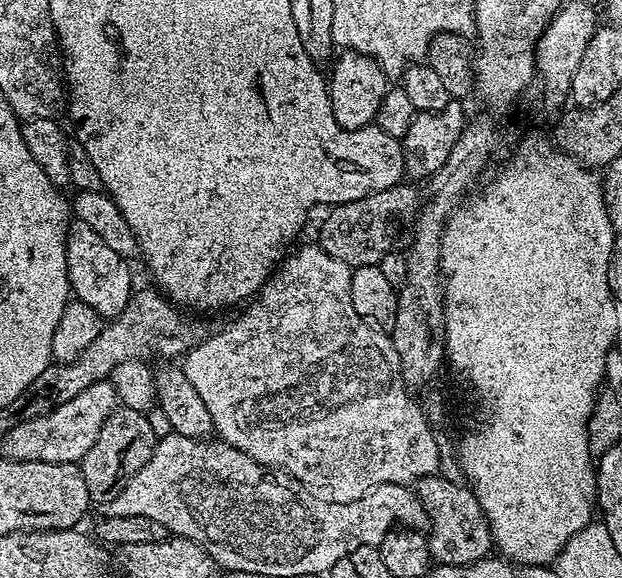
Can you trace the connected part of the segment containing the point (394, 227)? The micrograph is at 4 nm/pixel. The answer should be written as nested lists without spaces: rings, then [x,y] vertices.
[[[401,182],[389,190],[357,198],[357,202],[334,205],[319,228],[319,247],[333,254],[333,258],[341,258],[341,262],[348,264],[353,270],[378,264],[381,258],[385,258],[385,254],[396,251],[400,247],[399,239],[402,236],[403,239],[410,237],[415,227],[415,219],[421,207],[421,192],[410,186],[415,187]]]

